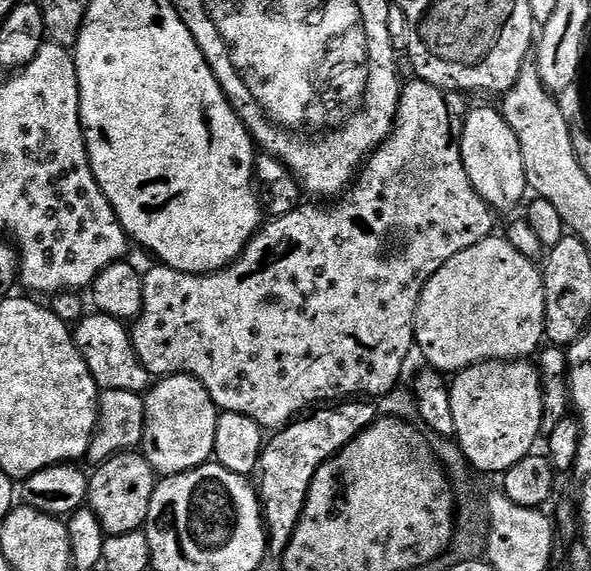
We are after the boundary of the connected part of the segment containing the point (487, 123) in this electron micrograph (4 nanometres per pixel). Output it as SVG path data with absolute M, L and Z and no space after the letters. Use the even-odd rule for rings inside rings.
M475 108L471 112L470 109L462 121L461 135L458 137L457 143L463 155L463 165L469 174L471 185L478 196L490 204L492 209L498 210L500 213L502 213L501 211L507 212L522 202L523 195L528 195L529 189L525 166L521 158L521 146L517 142L517 134L513 134L513 130L505 122L502 111L495 109L494 112L491 108Z

